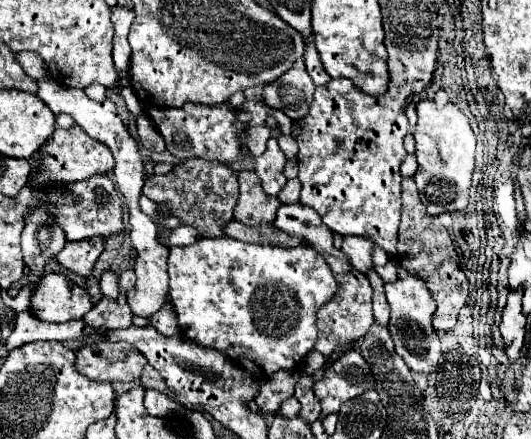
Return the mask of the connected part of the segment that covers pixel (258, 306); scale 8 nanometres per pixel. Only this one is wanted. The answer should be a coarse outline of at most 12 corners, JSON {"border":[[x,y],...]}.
{"border":[[311,246],[169,250],[181,334],[297,370],[337,280]]}

